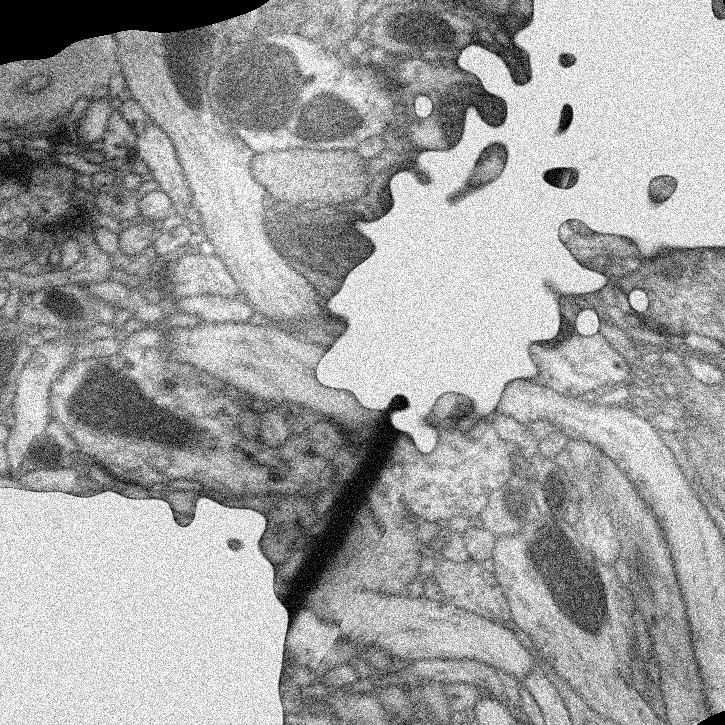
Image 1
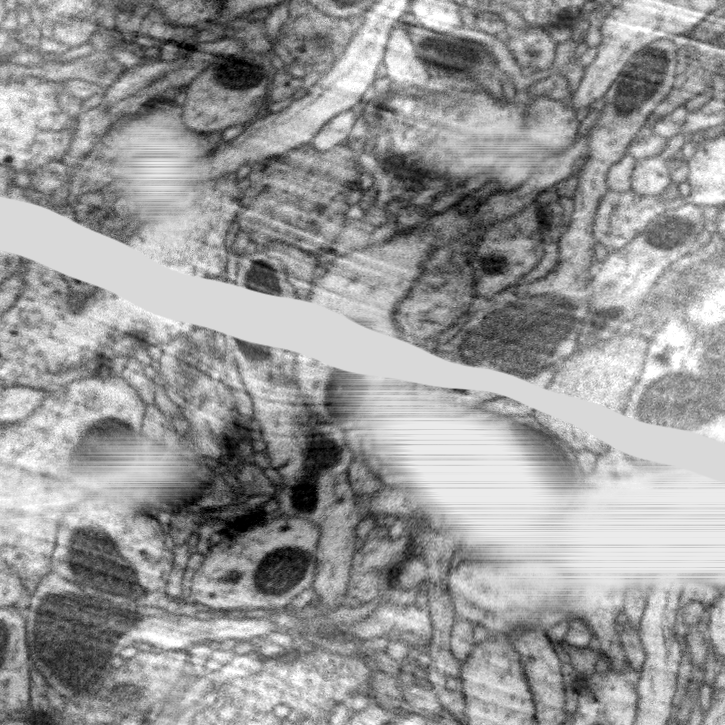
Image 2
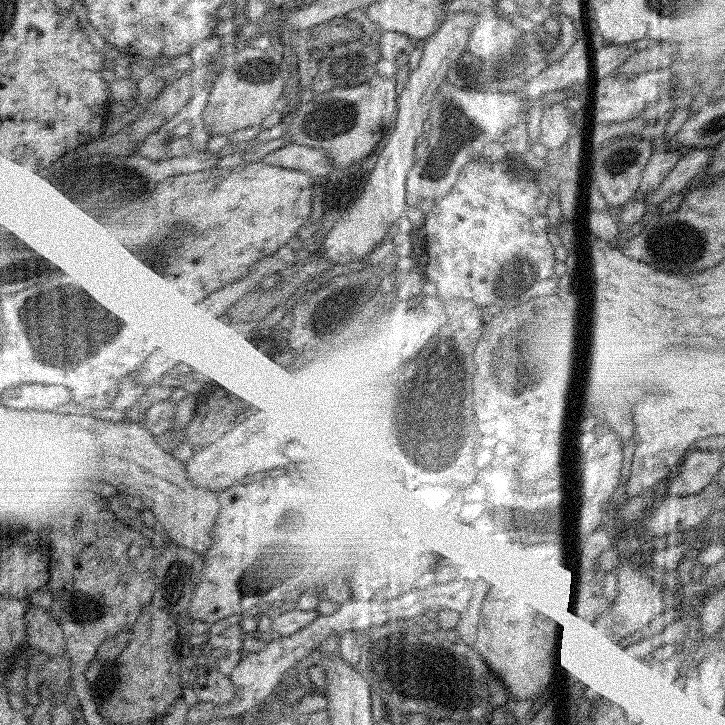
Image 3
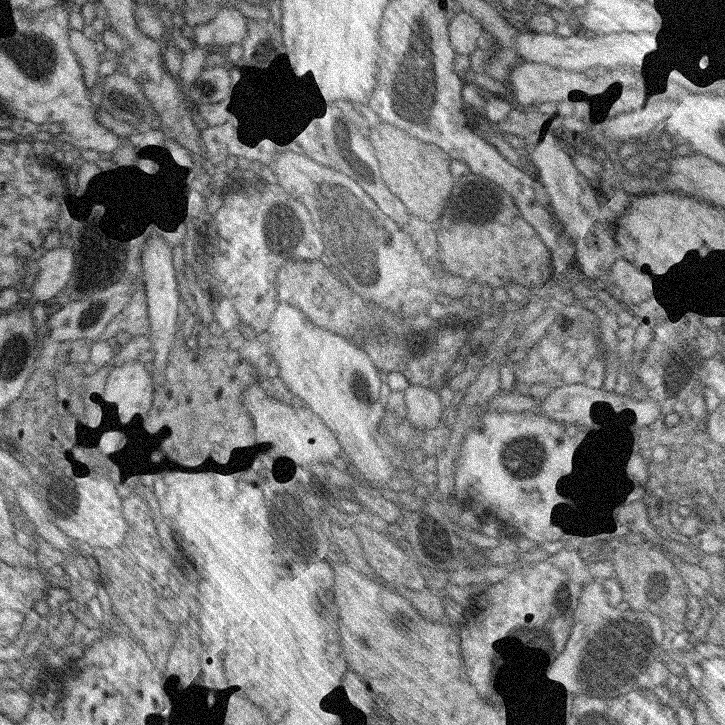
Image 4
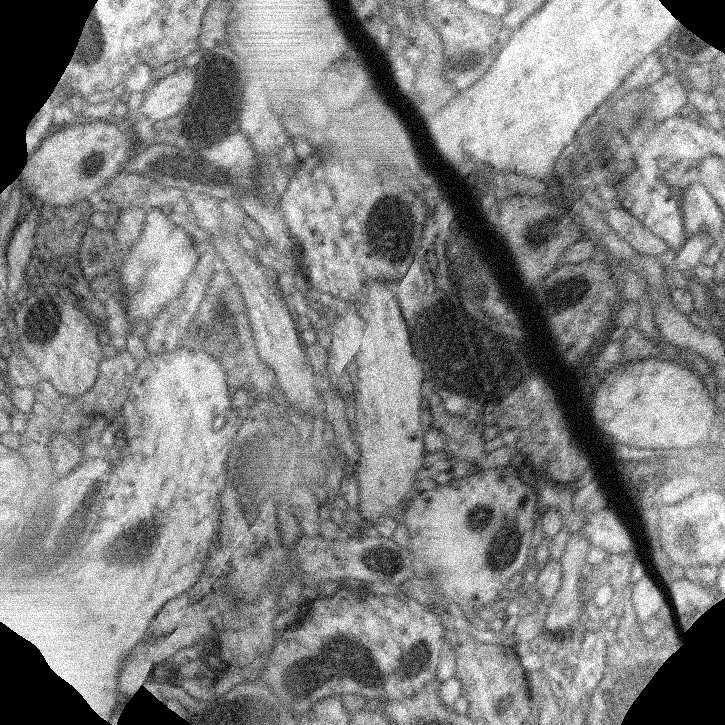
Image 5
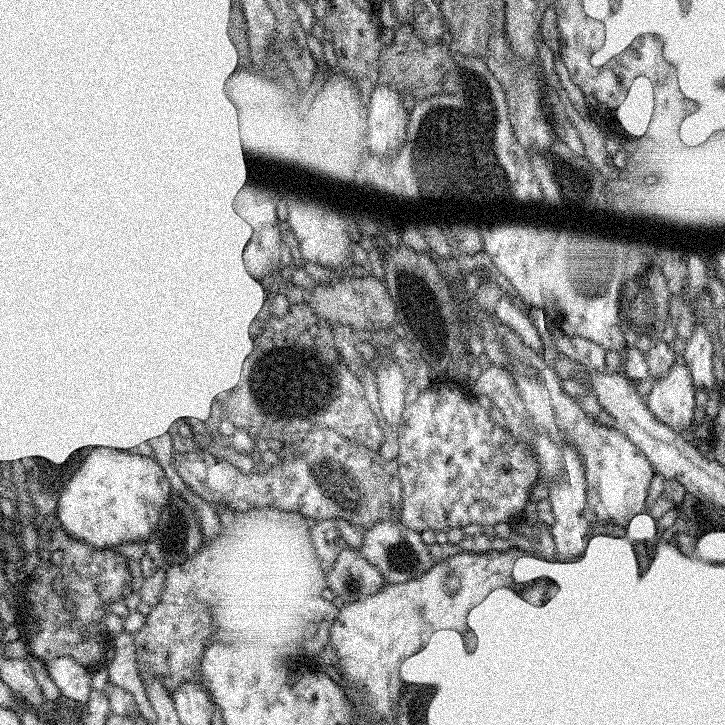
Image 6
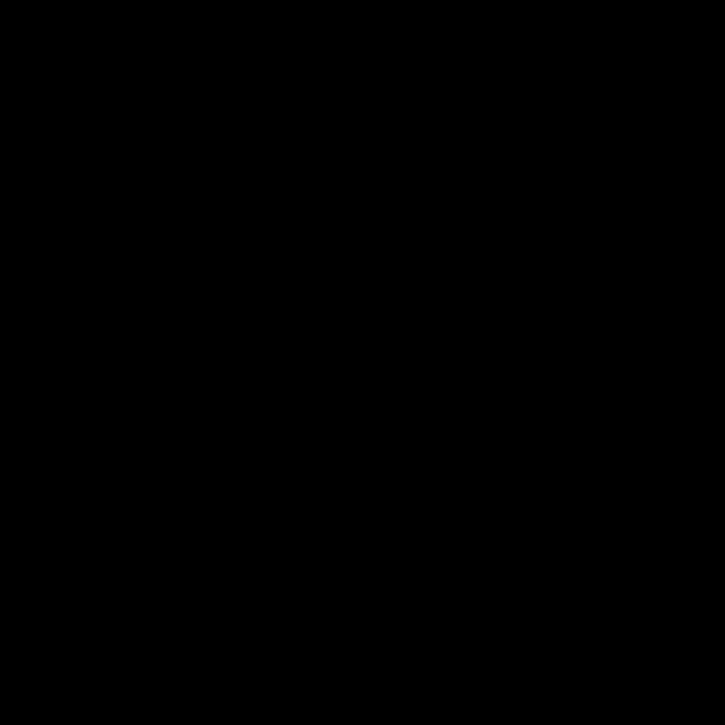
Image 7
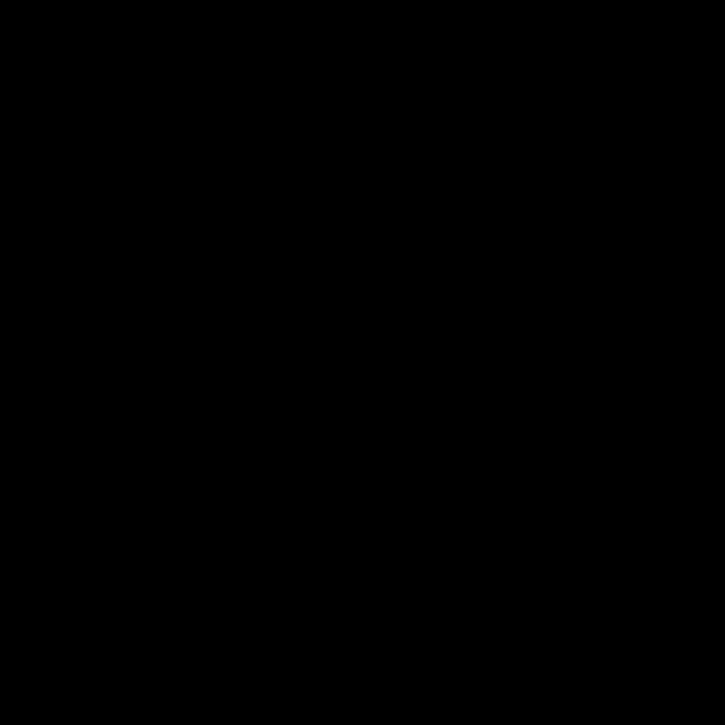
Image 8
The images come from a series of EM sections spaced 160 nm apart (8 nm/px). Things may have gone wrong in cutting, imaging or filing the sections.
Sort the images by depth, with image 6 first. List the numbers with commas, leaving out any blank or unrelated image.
6, 3, 5, 4, 2, 1

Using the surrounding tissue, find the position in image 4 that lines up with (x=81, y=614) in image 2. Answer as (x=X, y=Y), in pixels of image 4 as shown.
(x=579, y=647)

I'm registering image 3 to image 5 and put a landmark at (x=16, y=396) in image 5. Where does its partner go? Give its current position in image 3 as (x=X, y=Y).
(x=166, y=81)

